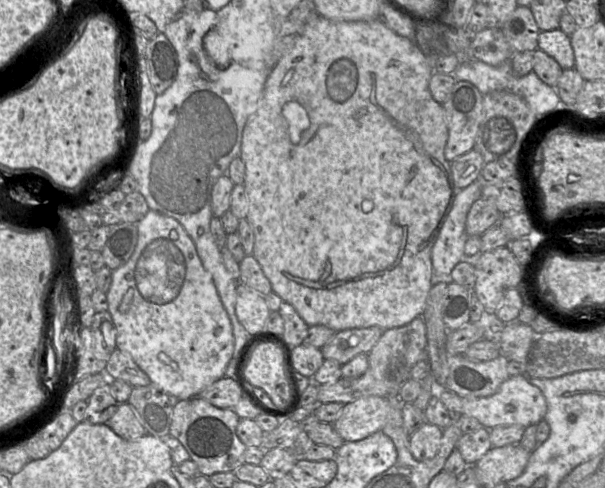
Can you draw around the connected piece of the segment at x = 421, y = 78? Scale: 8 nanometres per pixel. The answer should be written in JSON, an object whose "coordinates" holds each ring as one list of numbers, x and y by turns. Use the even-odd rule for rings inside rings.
{"coordinates":[[318,16,309,22,295,42,293,48,287,52,271,69,267,78,264,96,259,109,249,117,242,139,240,156,245,162,244,187,248,198,248,214,246,219,250,222,255,236,254,253,252,254,260,264,265,276,269,279,272,291,278,294,284,302,291,304,300,317,310,326,323,325,335,332,377,326,383,330,398,328,411,323,415,318,423,315,426,302,432,286,444,279,436,279,432,265,432,247,447,215,449,214,457,196,452,173,451,162,445,158,445,147,448,141,448,127,444,108,436,102,429,90,429,82,433,75,433,63,423,54,415,41,400,36,387,28,380,20,371,21,335,21]]}

